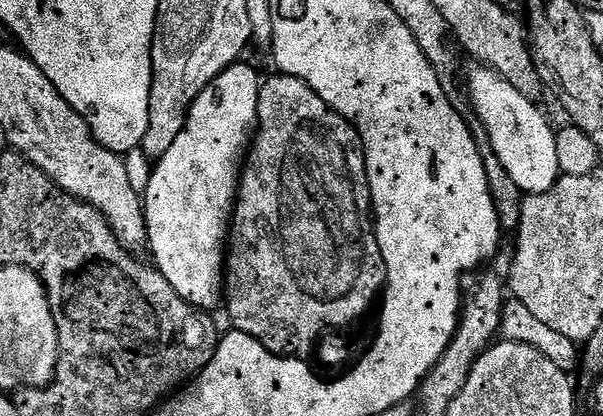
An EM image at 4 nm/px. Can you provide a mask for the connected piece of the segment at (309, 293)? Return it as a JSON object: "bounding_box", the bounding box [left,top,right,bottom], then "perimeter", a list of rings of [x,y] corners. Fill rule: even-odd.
{"bounding_box":[224,73,386,357],"perimeter":[[[274,73],[270,80],[258,88],[258,121],[248,158],[240,171],[238,194],[234,200],[232,218],[228,224],[228,246],[224,251],[224,308],[230,314],[233,330],[256,337],[264,349],[283,357],[306,357],[313,352],[323,334],[331,329],[346,329],[357,324],[374,298],[386,286],[386,266],[380,253],[378,235],[374,231],[370,186],[366,176],[366,156],[362,154],[362,141],[354,126],[338,115],[304,81],[291,75]]]}

